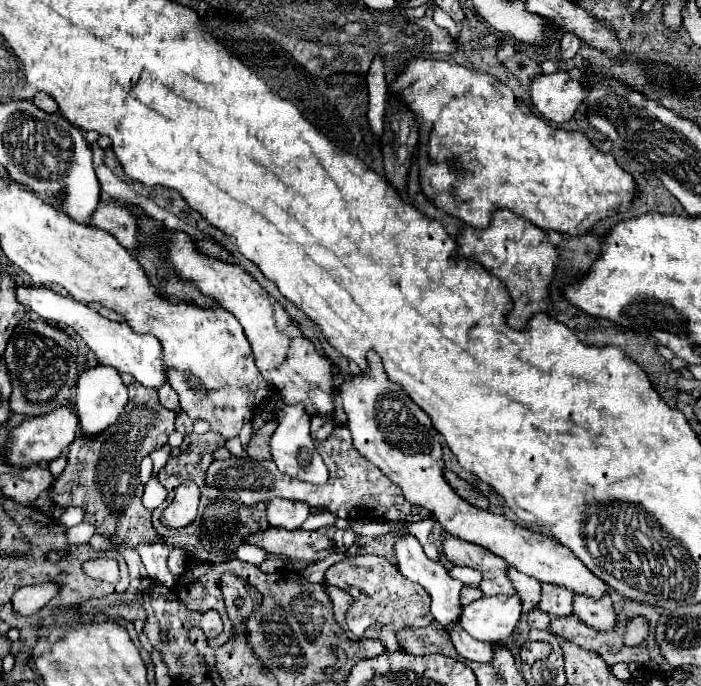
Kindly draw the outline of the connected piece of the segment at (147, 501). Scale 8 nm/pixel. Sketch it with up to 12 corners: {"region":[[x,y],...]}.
{"region":[[149,479],[143,493],[143,505],[147,509],[159,507],[167,491],[155,479]]}

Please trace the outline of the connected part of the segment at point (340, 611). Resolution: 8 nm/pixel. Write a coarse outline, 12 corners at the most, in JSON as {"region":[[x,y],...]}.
{"region":[[327,587],[335,607],[335,619],[345,627],[345,613],[351,607],[351,595],[337,587]]}

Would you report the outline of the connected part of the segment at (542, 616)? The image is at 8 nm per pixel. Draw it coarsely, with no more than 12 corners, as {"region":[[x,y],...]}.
{"region":[[533,609],[527,617],[531,629],[547,629],[549,615]]}

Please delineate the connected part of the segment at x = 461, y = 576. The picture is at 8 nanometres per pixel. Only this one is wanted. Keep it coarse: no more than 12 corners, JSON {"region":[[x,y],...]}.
{"region":[[453,567],[449,575],[463,585],[481,585],[481,573],[469,567]]}

